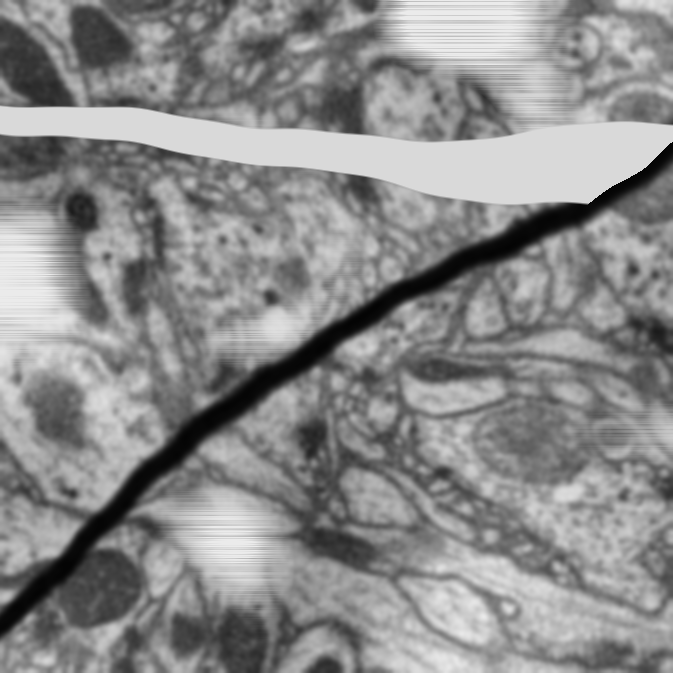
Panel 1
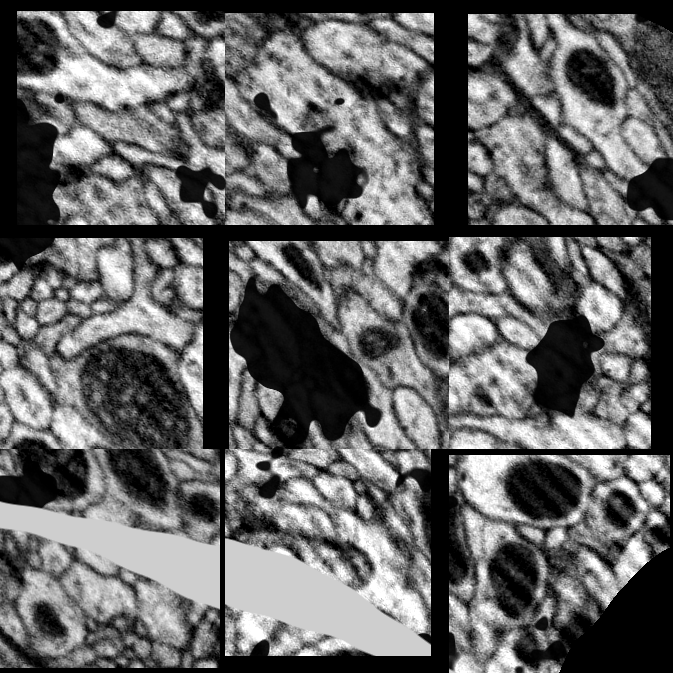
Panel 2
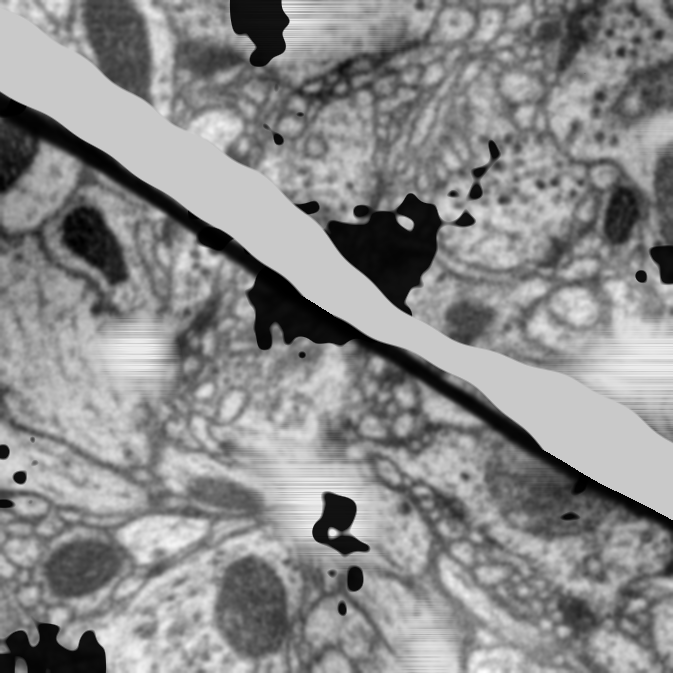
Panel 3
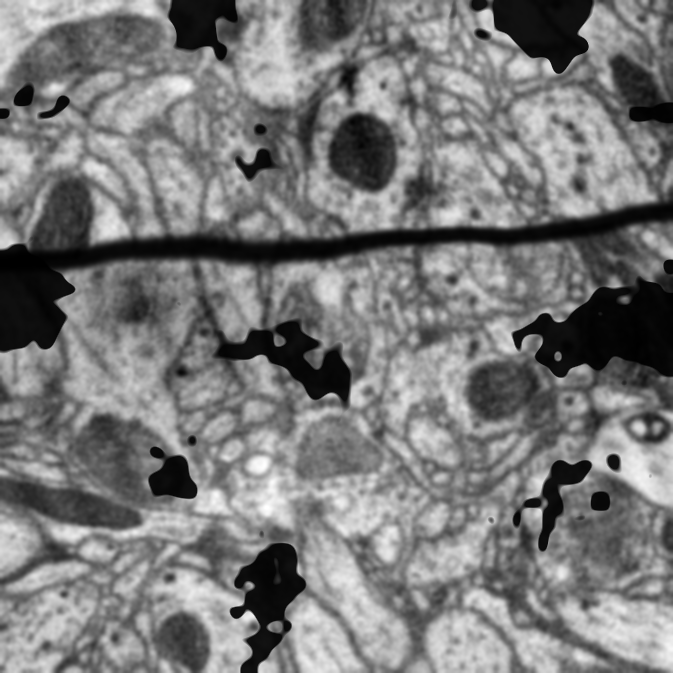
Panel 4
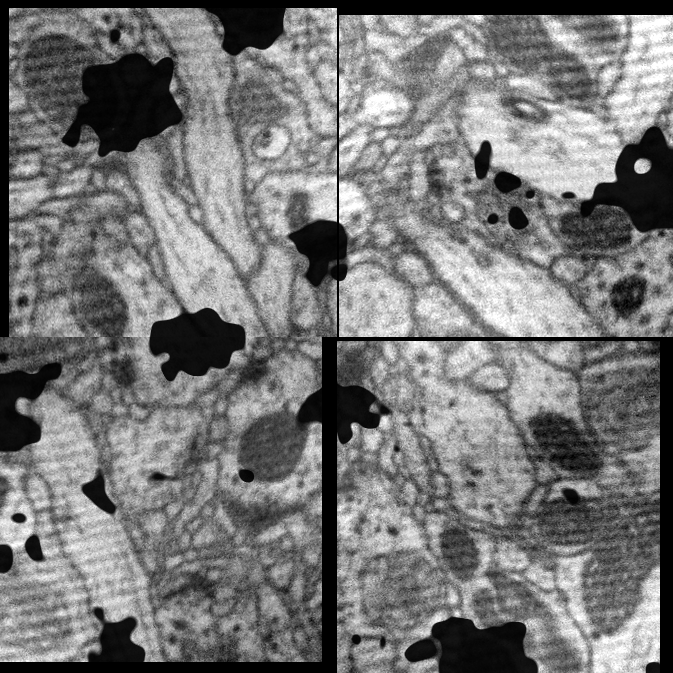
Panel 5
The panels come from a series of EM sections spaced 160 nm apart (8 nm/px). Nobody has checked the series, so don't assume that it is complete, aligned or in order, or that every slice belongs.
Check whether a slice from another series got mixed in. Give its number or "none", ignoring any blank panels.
2

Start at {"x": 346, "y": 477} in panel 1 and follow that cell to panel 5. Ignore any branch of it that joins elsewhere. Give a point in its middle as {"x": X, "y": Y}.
{"x": 368, "y": 320}

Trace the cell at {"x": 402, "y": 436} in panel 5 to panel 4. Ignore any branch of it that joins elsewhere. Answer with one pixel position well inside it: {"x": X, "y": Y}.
{"x": 455, "y": 81}

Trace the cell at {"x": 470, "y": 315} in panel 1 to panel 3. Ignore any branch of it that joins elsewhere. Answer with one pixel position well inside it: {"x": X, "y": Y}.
{"x": 578, "y": 343}

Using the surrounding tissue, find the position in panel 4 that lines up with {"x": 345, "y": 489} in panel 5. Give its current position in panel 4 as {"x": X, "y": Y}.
{"x": 443, "y": 185}

